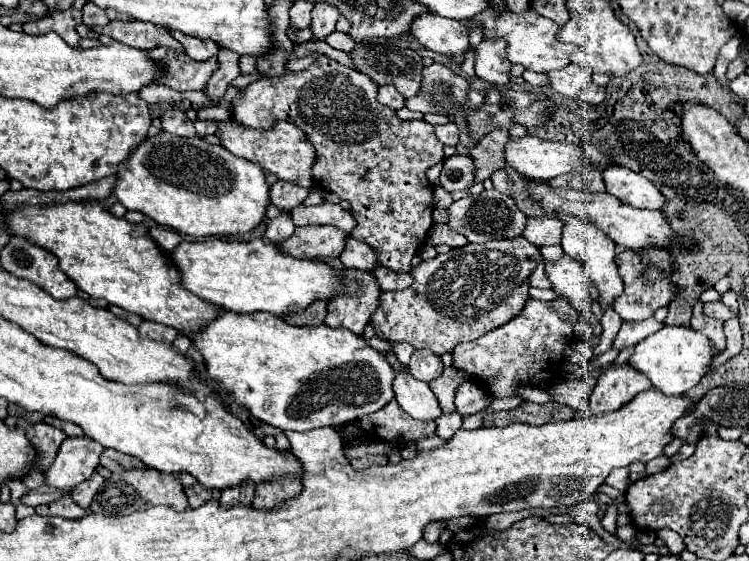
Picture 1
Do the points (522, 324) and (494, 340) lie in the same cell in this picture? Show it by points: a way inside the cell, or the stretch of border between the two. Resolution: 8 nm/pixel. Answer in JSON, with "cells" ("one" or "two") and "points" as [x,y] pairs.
{"cells":"one","points":[[511,338]]}

